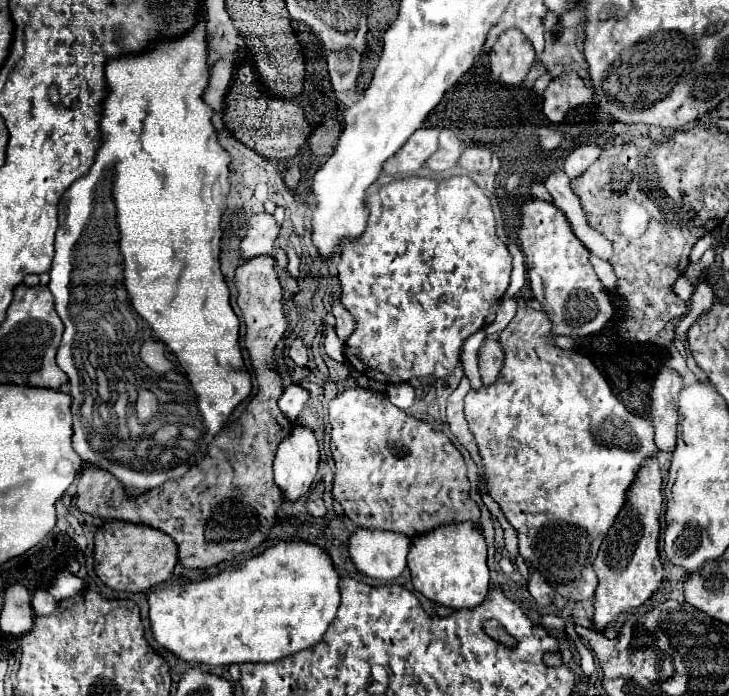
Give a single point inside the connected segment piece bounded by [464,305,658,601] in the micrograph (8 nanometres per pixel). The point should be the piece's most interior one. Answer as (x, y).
(560, 450)

